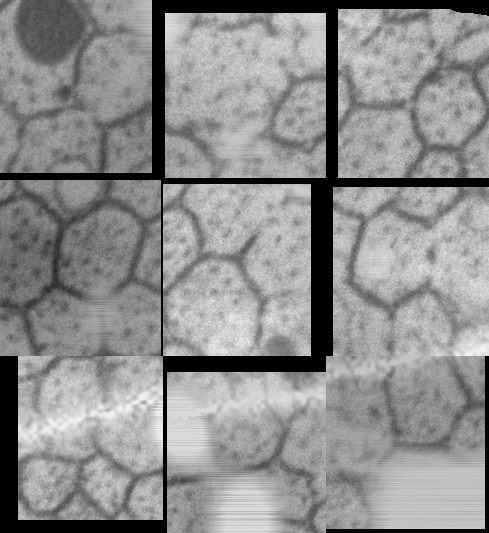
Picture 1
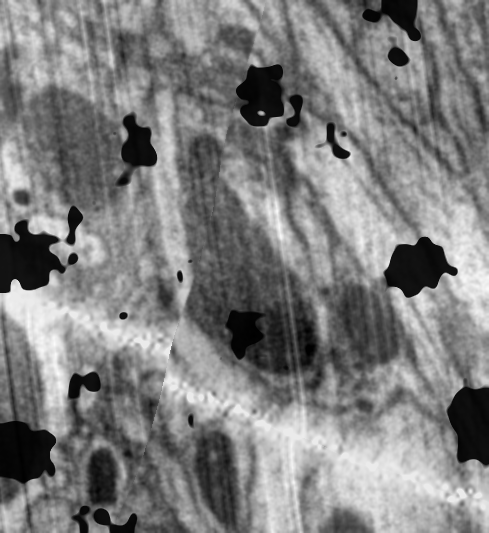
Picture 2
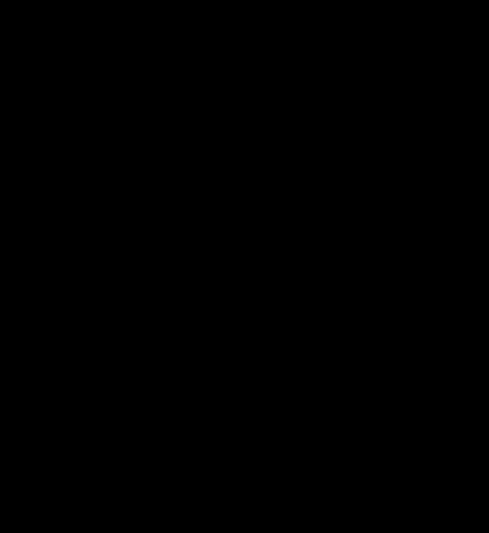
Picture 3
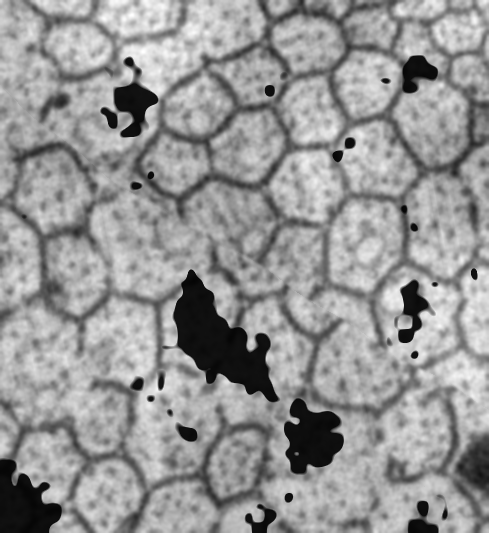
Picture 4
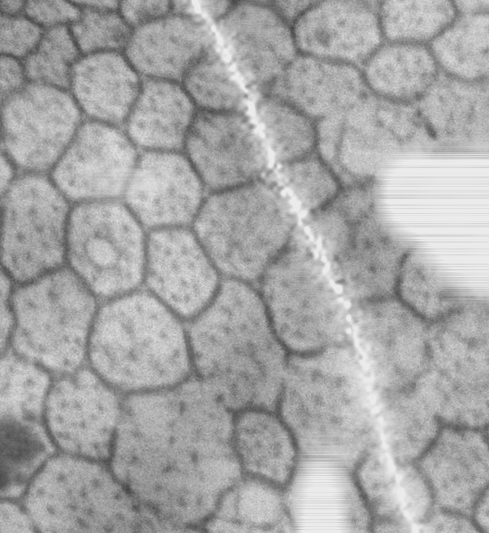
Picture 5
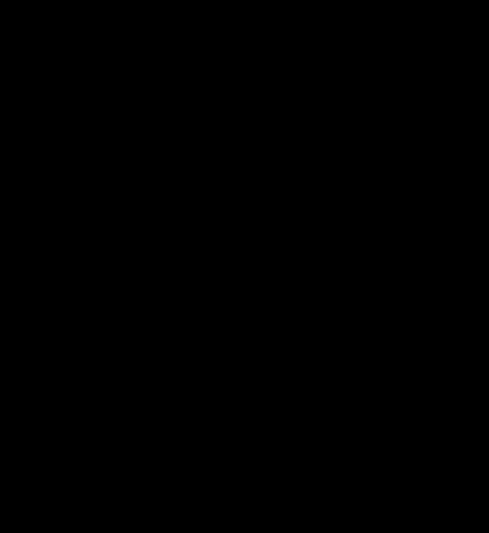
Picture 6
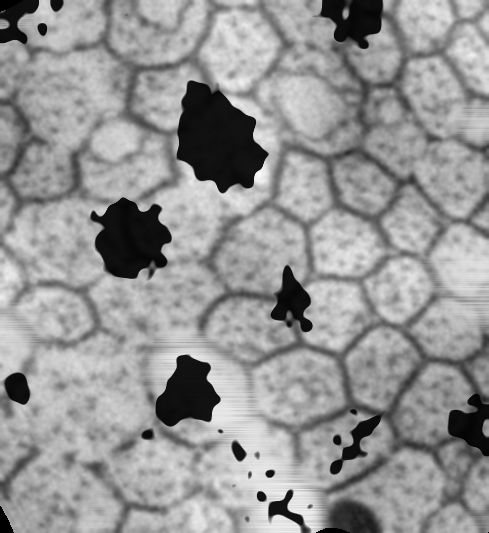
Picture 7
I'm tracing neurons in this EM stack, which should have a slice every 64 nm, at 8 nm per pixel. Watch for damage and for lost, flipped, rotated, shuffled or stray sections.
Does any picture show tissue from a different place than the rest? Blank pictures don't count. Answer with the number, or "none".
2

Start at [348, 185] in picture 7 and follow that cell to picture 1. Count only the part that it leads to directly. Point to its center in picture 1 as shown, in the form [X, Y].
[243, 437]

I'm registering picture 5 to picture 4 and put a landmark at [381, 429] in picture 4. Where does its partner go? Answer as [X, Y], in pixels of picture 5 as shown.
[118, 410]

